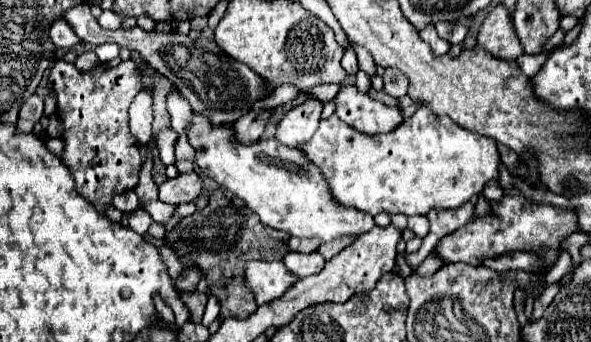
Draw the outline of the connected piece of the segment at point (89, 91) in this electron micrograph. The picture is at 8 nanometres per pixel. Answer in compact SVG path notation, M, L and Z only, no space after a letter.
M56 59L50 71L50 91L56 97L58 117L64 127L62 161L74 175L76 191L100 213L112 207L116 195L138 185L142 157L138 141L128 129L128 107L140 89L142 85L132 59L122 61L118 67L100 63L90 71L80 71L74 63Z

